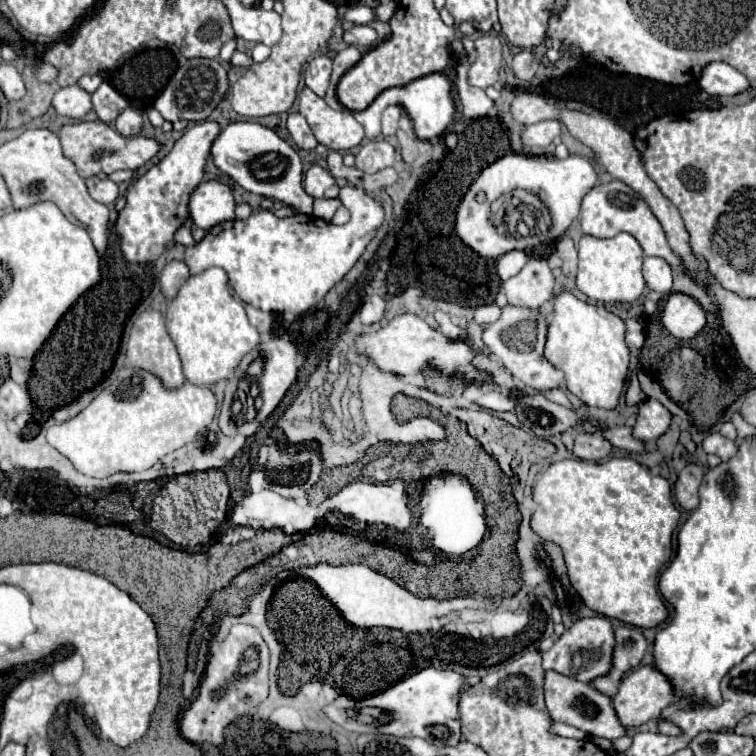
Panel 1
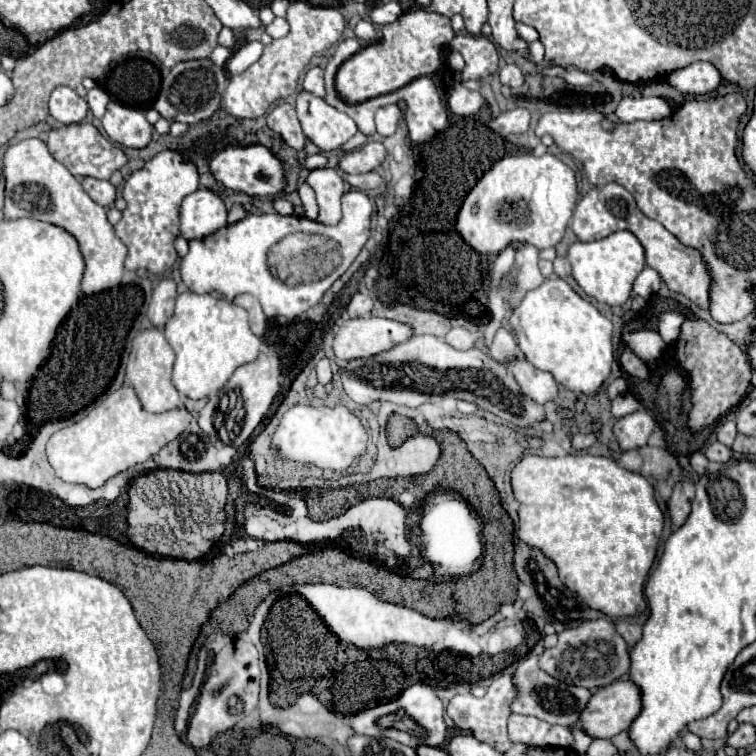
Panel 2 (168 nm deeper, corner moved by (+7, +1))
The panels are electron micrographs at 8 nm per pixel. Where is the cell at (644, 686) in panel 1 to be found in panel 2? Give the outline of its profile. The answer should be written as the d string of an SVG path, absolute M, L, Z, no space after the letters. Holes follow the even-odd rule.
M617 680L591 696L575 726L591 738L613 738L629 728L637 712L641 712L641 692L629 680Z

